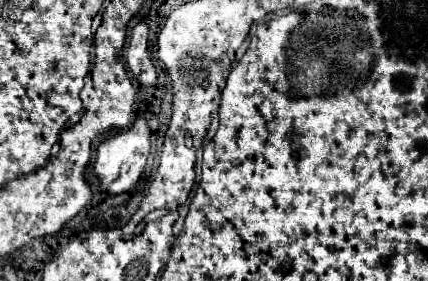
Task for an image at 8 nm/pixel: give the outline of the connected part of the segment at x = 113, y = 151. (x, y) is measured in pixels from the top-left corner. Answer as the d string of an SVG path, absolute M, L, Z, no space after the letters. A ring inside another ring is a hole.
M139 117L131 129L125 129L121 133L117 133L115 137L103 141L99 147L97 147L97 153L95 153L95 163L93 163L93 173L95 177L99 179L101 187L105 193L109 195L121 195L121 193L127 193L131 191L141 173L143 173L143 167L147 163L147 155L149 155L149 139L147 139L147 121L143 117Z

